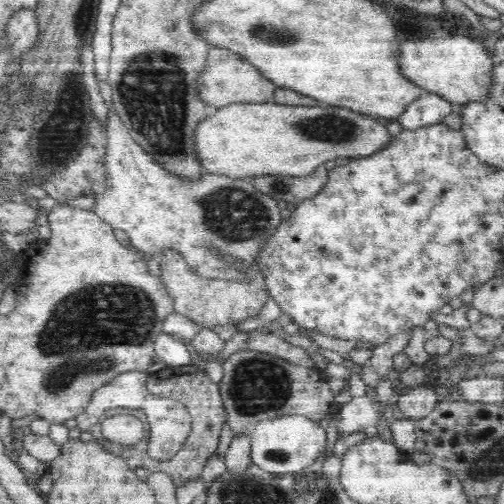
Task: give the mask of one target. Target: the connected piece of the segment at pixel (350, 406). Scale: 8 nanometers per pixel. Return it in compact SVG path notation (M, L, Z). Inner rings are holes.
M370 396L352 397L349 403L340 407L341 419L335 429L336 440L344 438L352 432L362 432L368 426L375 426L383 419L381 413L375 405L375 400Z

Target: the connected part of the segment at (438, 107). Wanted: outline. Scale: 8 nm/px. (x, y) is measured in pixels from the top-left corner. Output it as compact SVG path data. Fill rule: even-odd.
M425 93L422 97L412 102L396 121L405 130L418 130L442 122L450 114L461 115L460 104L453 104L444 98Z

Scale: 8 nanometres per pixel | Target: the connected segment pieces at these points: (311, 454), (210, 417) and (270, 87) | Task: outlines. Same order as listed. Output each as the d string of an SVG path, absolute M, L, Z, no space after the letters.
M304 415L262 420L250 435L252 463L277 475L300 473L303 468L314 464L316 458L329 448L330 433L331 430L324 429L319 422Z
M188 364L187 366L167 366L167 368L150 374L150 378L146 380L146 387L148 387L150 394L166 397L169 400L173 398L177 402L177 406L186 407L192 417L190 434L188 434L186 440L184 440L184 444L182 444L175 456L167 461L159 461L153 459L147 453L150 434L149 422L146 415L136 408L111 409L108 411L108 415L120 414L138 418L144 427L142 440L133 445L112 442L102 436L100 421L89 428L90 434L94 438L93 440L98 441L110 454L125 460L132 470L142 467L148 469L150 472L162 471L168 473L176 486L185 485L192 479L195 481L201 476L201 472L207 465L209 458L218 450L218 438L220 438L222 425L225 422L225 408L223 407L219 385L214 383L203 369L196 367L194 364Z
M210 46L207 52L208 58L205 60L204 69L198 78L198 96L200 102L206 106L220 109L234 104L263 104L273 103L273 97L277 90L273 83L268 82L266 77L258 69L251 67L242 58L226 48Z

